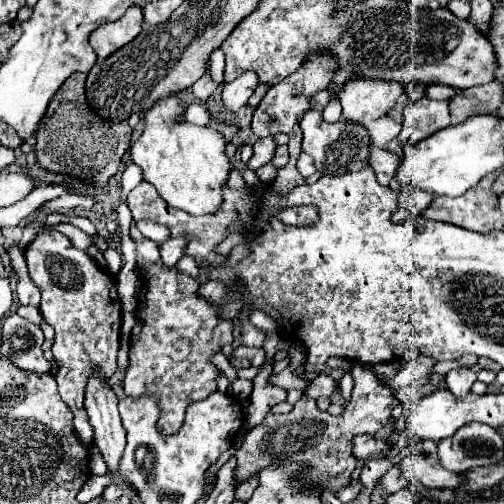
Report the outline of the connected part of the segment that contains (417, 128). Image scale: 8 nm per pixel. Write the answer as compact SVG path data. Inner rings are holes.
M422 97L420 101L412 101L404 109L404 129L400 131L400 143L414 145L432 133L450 125L448 101L432 101Z

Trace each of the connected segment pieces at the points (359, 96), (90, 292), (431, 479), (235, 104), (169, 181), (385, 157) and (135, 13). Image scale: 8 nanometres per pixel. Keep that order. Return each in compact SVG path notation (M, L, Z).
M366 79L348 81L338 95L342 103L342 119L348 123L368 125L384 117L404 93L400 83L372 83Z
M42 229L24 251L28 271L36 287L42 291L40 313L48 325L54 327L56 337L52 345L54 359L62 363L56 375L62 401L74 413L74 431L86 445L92 441L92 427L84 411L84 387L92 367L98 367L106 379L118 369L118 339L120 339L120 313L122 303L118 299L116 281L102 271L86 251L72 247L66 235L50 229Z
M434 441L418 443L414 447L414 453L402 459L400 471L402 477L406 477L408 481L416 479L424 487L458 487L458 483L462 483L460 475L440 467Z
M252 71L244 73L242 77L234 79L232 83L224 83L224 91L222 91L222 105L228 111L238 111L240 107L246 105L246 101L250 99L250 95L254 93L258 85L258 79Z
M178 93L158 99L144 115L144 133L132 145L132 161L142 167L144 179L150 181L160 197L190 215L206 215L220 207L220 187L226 183L230 165L224 155L224 135L212 127L200 127L182 119L186 103Z
M370 145L370 159L368 161L370 161L370 167L374 169L380 185L388 185L394 179L396 169L400 165L400 157L396 157L392 151L386 151L376 145Z
M128 7L128 11L112 23L106 23L90 33L90 45L98 59L106 59L106 55L114 53L118 47L130 43L142 31L142 9Z

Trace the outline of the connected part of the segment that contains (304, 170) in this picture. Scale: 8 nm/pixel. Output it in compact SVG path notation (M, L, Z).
M300 153L300 159L298 159L298 171L300 171L300 175L302 177L308 177L308 175L312 175L316 169L314 169L314 161L312 161L312 157L310 155L306 155L306 153Z

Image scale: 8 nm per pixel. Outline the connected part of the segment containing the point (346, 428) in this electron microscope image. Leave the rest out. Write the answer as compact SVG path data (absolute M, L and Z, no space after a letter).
M354 363L350 374L354 380L354 388L348 405L342 415L332 417L318 409L314 399L302 397L288 415L266 415L266 419L256 425L244 439L244 445L236 451L238 465L234 469L236 483L244 483L258 475L270 463L302 463L306 465L292 479L296 485L306 487L308 491L340 491L350 483L350 475L356 467L356 459L350 451L350 439L358 433L376 433L390 419L390 411L398 405L398 399L386 391L380 383L378 375L368 365Z

